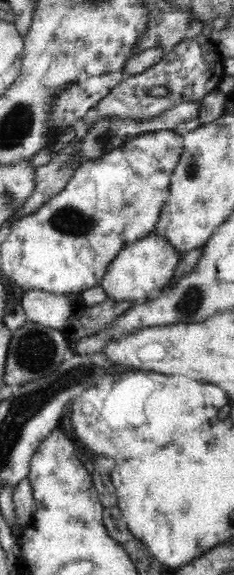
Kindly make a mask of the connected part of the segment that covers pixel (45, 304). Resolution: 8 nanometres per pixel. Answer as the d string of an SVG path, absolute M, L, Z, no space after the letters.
M23 291L22 307L27 315L27 322L49 326L63 332L68 319L73 313L68 295L49 294L44 291Z

